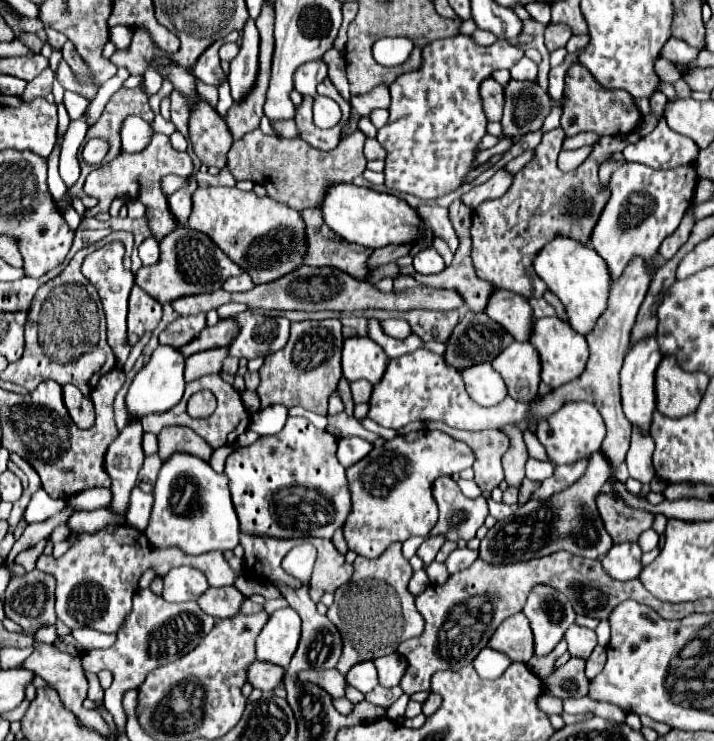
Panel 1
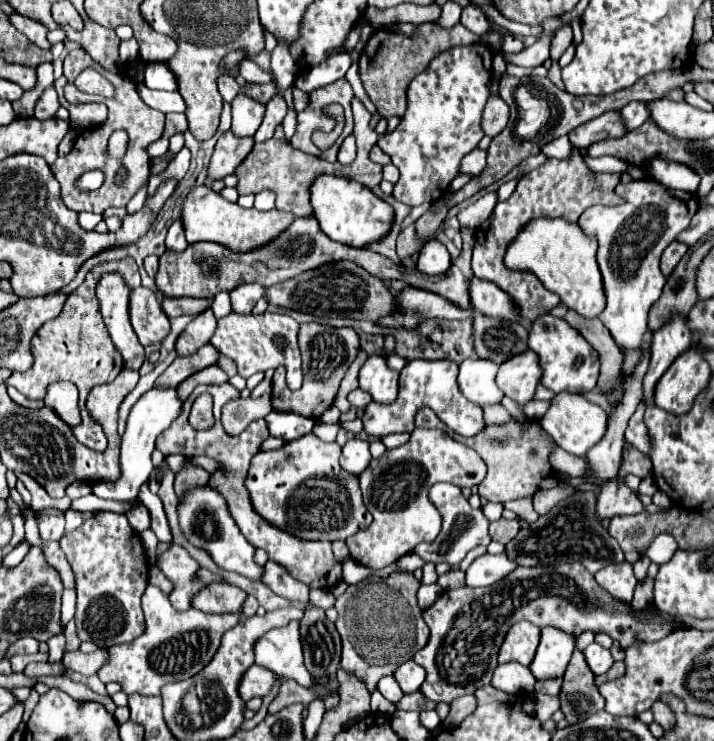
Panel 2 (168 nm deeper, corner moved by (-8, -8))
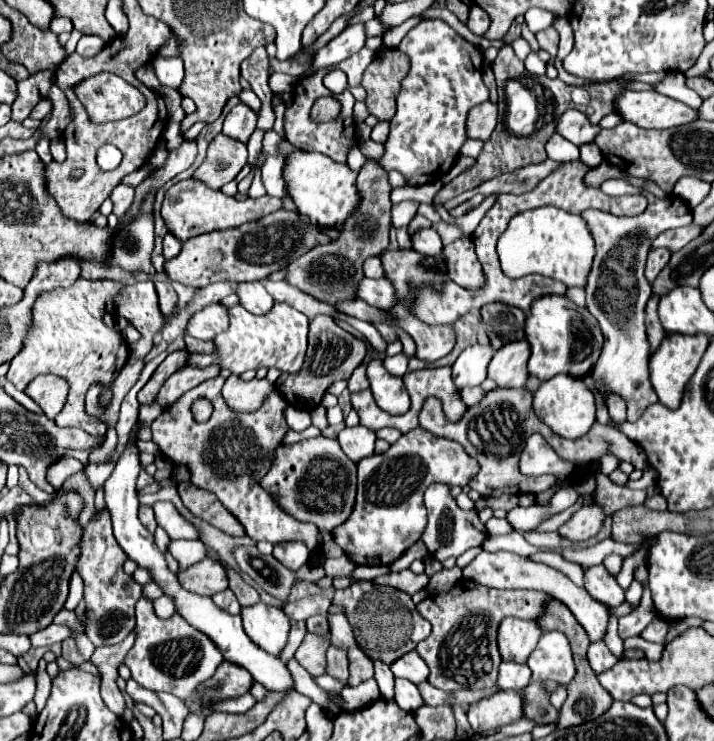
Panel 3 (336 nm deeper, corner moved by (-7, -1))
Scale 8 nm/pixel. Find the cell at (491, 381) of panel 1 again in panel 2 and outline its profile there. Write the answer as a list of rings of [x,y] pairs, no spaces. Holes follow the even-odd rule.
[[[467,358],[459,366],[459,390],[465,394],[467,400],[475,402],[477,406],[497,404],[501,402],[503,394],[495,384],[497,364],[485,358]]]

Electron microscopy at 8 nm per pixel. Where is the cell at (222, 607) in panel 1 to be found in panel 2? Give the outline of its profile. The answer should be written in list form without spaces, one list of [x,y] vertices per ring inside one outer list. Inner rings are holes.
[[[211,582],[191,598],[191,604],[197,610],[213,612],[213,614],[239,612],[245,602],[245,596],[247,594],[241,588],[229,582]]]

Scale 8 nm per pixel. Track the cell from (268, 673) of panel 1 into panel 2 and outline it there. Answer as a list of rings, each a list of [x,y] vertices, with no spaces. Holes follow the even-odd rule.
[[[253,664],[247,668],[247,672],[239,680],[239,696],[247,702],[255,696],[265,696],[275,682],[275,674]]]

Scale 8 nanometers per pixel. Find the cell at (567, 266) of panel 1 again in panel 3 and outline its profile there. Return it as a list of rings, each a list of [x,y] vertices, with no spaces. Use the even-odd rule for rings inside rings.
[[[538,207],[538,209],[530,209],[524,213],[518,213],[508,229],[500,235],[498,239],[498,257],[500,257],[500,265],[502,271],[516,279],[516,277],[524,277],[530,273],[538,273],[556,281],[562,281],[566,287],[586,287],[588,283],[588,275],[592,269],[592,259],[594,259],[594,239],[592,233],[588,231],[588,223],[584,223],[582,215],[572,215],[564,209],[558,207]]]

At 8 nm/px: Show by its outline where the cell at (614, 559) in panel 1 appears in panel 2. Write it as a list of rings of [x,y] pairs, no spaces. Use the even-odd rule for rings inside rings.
[[[629,562],[621,564],[609,564],[603,570],[595,574],[597,584],[609,592],[615,600],[629,604],[633,600],[633,590],[635,590],[635,576],[633,576],[633,566]]]

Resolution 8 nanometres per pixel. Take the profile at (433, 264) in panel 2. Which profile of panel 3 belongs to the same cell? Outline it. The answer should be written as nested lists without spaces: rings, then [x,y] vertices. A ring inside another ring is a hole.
[[[422,229],[412,235],[412,249],[426,257],[436,257],[442,253],[442,239],[434,229]]]

